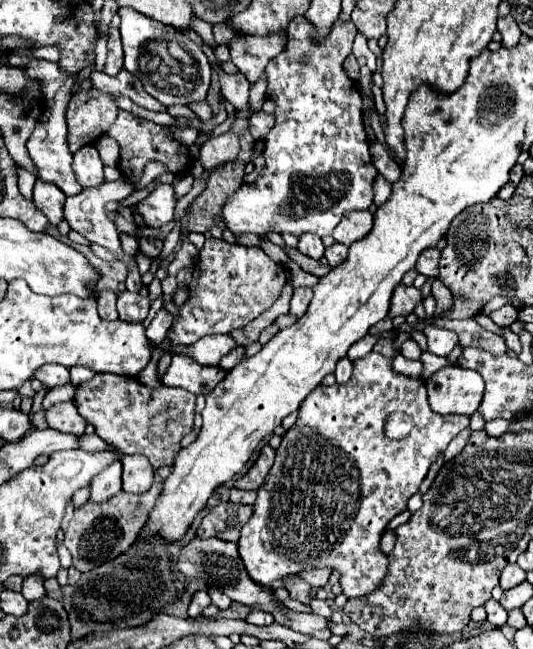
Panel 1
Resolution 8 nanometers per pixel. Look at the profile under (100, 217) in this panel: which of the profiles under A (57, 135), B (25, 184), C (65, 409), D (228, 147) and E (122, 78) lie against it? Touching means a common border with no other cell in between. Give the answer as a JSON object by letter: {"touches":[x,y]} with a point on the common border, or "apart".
{"A":{"touches":[74,194]},"B":"apart","C":"apart","D":"apart","E":"apart"}

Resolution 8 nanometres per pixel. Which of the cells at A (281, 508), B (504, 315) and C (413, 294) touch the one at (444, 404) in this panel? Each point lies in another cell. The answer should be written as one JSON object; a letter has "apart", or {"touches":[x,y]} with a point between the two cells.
{"A":{"touches":[436,411]},"B":"apart","C":"apart"}

